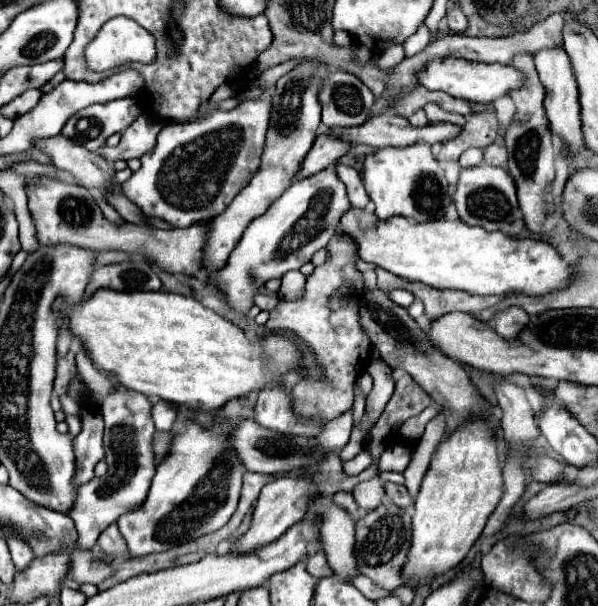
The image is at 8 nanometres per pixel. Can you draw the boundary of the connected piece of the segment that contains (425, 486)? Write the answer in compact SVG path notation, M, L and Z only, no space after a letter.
M478 417L478 421L464 421L454 429L434 451L430 467L422 479L420 493L414 501L412 515L412 547L408 553L408 561L404 565L404 575L414 577L418 583L432 575L440 575L452 567L456 567L474 541L480 537L490 513L496 509L502 497L502 467L498 457L498 431L486 417Z

